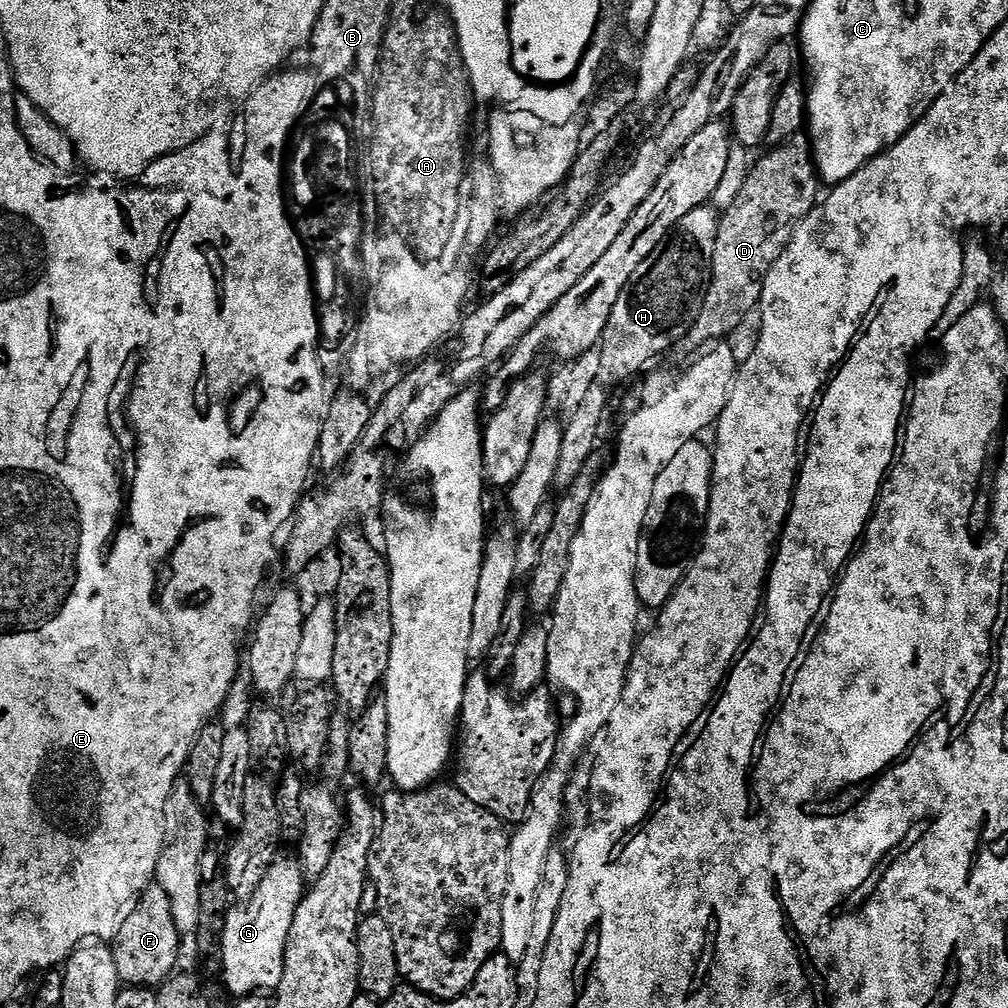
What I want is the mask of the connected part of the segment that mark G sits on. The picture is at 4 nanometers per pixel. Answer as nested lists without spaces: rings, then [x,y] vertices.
[[[278,859],[267,865],[265,876],[250,899],[229,907],[224,918],[224,930],[219,933],[222,981],[232,998],[264,994],[279,988],[282,982],[286,942],[294,914],[306,891],[306,875],[299,859]]]

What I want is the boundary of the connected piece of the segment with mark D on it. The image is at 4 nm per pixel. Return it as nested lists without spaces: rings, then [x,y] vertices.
[[[801,134],[788,140],[785,144],[775,145],[760,161],[748,168],[743,181],[738,184],[732,200],[732,205],[725,210],[724,216],[719,217],[716,226],[716,241],[712,255],[712,274],[708,277],[706,298],[702,302],[702,310],[693,322],[692,328],[687,332],[678,345],[679,351],[699,353],[705,346],[713,342],[720,342],[723,336],[736,332],[740,323],[748,315],[757,311],[764,279],[769,270],[778,262],[778,258],[786,250],[794,230],[812,213],[818,203],[816,191],[822,188],[818,179],[816,161],[812,155],[810,140],[807,135]]]

